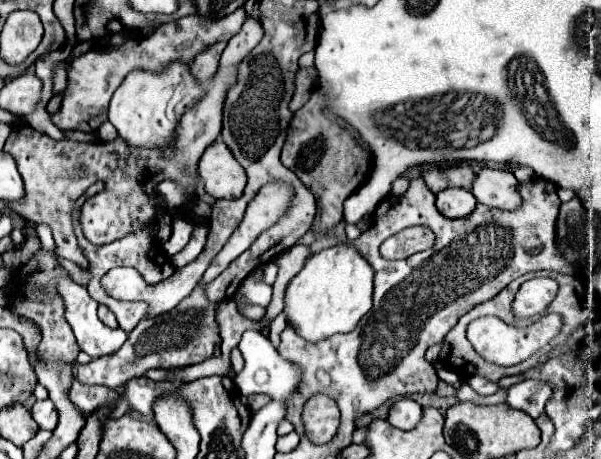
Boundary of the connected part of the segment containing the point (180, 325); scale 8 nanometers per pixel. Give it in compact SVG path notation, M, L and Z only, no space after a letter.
M199 286L171 312L157 318L143 318L129 334L121 350L117 350L115 354L95 358L89 364L79 364L75 378L87 386L121 388L127 380L131 380L133 376L143 376L145 370L151 368L179 368L199 364L213 356L213 350L221 340L215 322L215 308L217 304L205 300L205 292Z

